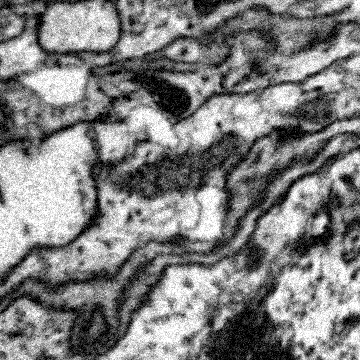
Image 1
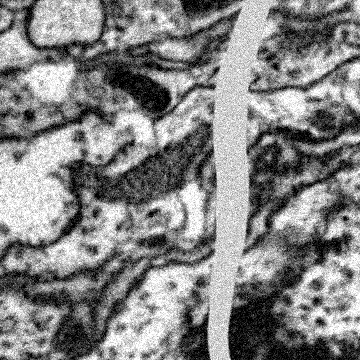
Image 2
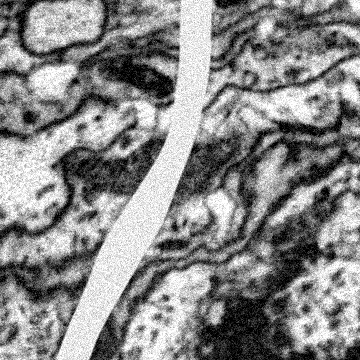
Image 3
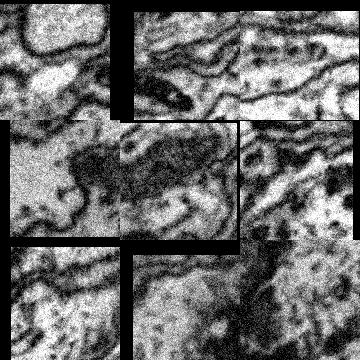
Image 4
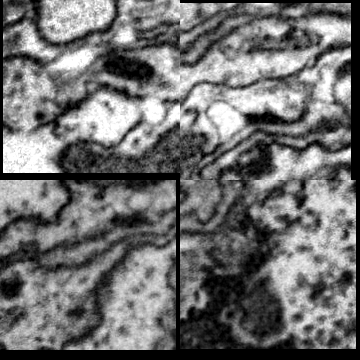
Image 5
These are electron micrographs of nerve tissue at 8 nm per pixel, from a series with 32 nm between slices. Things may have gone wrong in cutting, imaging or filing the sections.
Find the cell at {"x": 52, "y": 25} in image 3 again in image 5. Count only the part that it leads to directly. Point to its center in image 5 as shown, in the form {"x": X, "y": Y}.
{"x": 66, "y": 13}

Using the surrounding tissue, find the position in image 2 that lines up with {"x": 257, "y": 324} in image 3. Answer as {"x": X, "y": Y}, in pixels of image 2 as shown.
{"x": 262, "y": 319}

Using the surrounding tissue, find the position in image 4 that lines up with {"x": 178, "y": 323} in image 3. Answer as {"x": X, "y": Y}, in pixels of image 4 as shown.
{"x": 183, "y": 335}

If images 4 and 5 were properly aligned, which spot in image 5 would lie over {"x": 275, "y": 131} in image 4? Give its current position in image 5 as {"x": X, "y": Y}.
{"x": 272, "y": 130}

